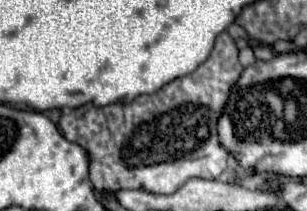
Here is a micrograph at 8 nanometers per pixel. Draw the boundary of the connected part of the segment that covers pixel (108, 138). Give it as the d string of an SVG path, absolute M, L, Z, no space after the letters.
M228 31L220 33L212 55L190 75L174 79L152 95L140 95L132 103L116 103L108 107L84 105L72 111L64 111L60 117L60 129L72 143L80 143L90 153L90 181L102 195L112 195L120 189L144 189L148 193L174 193L188 179L216 179L228 165L230 153L218 145L216 121L228 101L230 87L240 77L242 65L238 61L238 47Z

